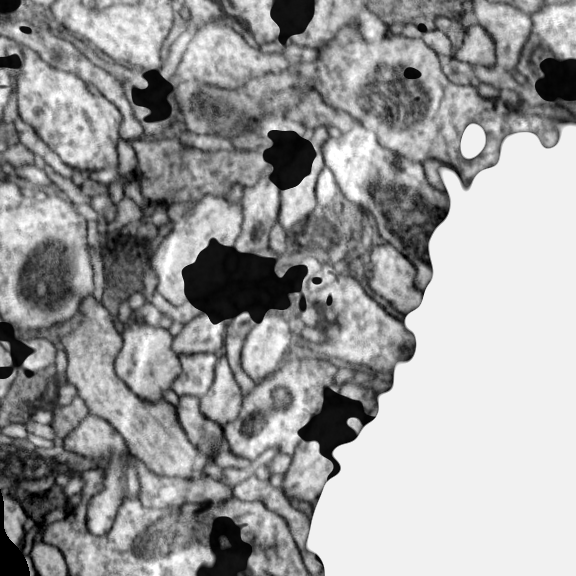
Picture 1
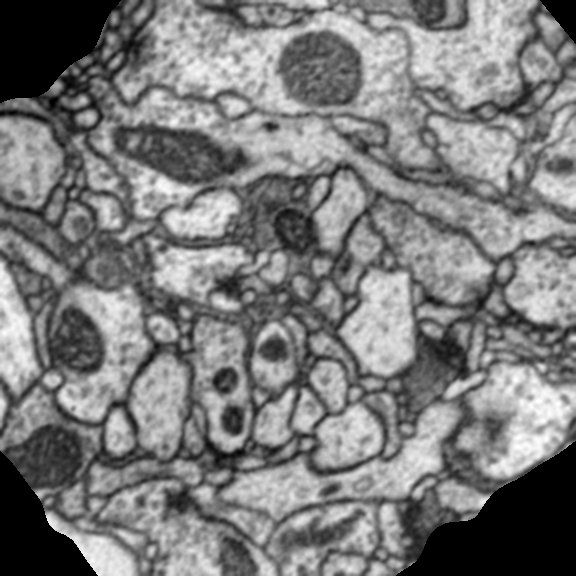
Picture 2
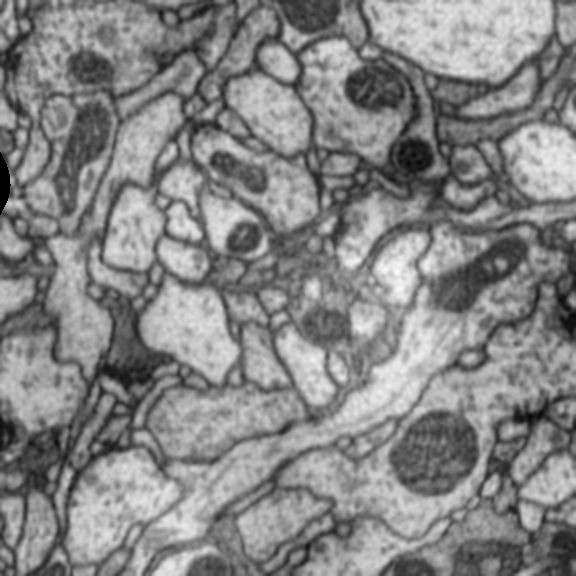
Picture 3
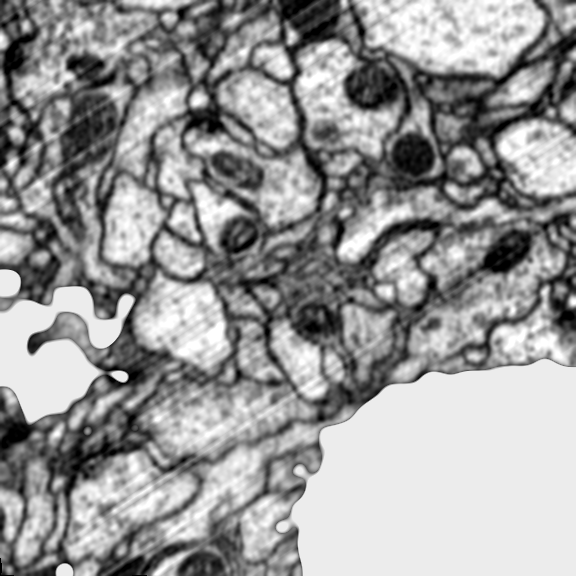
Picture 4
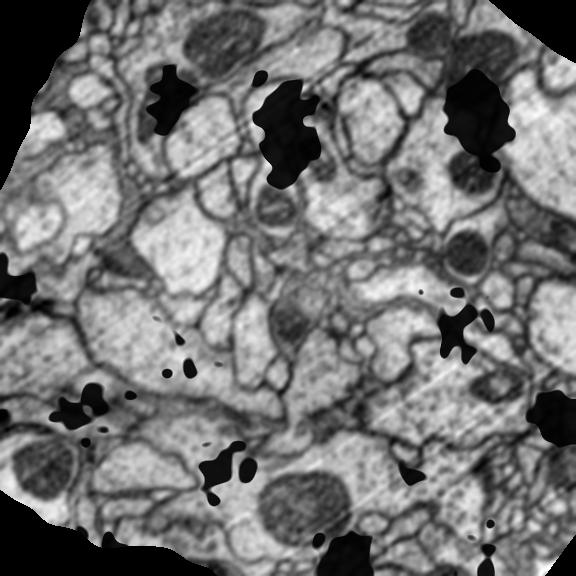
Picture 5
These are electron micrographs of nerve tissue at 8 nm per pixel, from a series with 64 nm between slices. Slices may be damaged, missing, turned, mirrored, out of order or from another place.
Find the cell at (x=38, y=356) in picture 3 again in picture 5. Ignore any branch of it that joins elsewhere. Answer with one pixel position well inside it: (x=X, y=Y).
(x=33, y=224)

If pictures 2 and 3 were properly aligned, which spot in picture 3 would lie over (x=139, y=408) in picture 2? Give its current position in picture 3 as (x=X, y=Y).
(x=290, y=97)

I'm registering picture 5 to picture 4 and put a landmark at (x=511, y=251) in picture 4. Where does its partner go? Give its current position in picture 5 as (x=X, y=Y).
(x=489, y=390)

